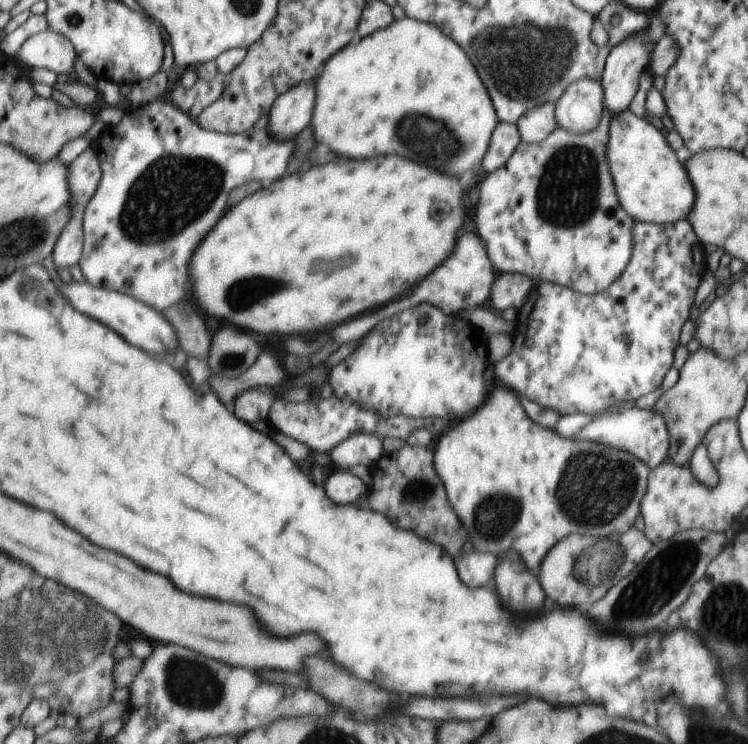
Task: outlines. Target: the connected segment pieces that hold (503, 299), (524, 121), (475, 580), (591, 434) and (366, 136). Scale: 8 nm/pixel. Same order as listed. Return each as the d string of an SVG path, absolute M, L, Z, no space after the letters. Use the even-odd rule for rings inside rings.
M499 273L490 292L489 304L494 304L498 310L515 308L520 312L533 287L531 278L524 274Z
M554 102L542 104L538 108L532 108L518 119L516 124L519 126L522 142L538 144L548 138L548 134L557 127L555 110Z
M470 552L464 556L456 558L456 564L460 564L460 576L472 584L472 588L482 588L488 586L494 578L494 568L496 568L496 558L492 554L484 552Z
M628 406L620 412L608 410L594 420L590 420L576 434L575 438L588 440L588 442L600 442L600 444L606 444L610 448L626 450L626 452L630 452L644 461L650 470L654 470L659 464L666 462L671 450L670 432L665 417L660 412L656 412L654 408L642 409Z
M408 17L394 20L388 28L364 36L357 44L349 43L332 56L321 70L316 88L319 88L319 103L312 122L318 140L328 144L334 152L358 160L398 154L418 164L428 164L438 172L448 172L448 176L466 178L466 174L476 172L482 158L486 158L490 136L498 124L492 99L464 50L439 26Z

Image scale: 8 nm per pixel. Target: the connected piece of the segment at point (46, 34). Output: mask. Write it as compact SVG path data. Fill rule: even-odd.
M51 28L35 34L18 54L27 69L48 68L58 74L69 73L70 81L78 78L79 49L65 34Z

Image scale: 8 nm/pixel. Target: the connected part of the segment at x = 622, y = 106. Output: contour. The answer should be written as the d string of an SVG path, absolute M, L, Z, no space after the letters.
M656 12L649 13L651 19L651 26L648 32L644 34L636 34L624 40L623 43L616 44L614 50L610 52L606 60L606 69L603 71L601 81L605 89L605 110L611 116L618 116L620 112L628 111L630 100L634 98L638 92L638 78L644 72L644 68L648 66L648 58L650 52L655 48L655 44L667 32L667 24L664 24L662 18Z

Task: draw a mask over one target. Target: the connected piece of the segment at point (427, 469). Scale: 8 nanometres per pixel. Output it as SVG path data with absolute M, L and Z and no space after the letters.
M406 445L390 456L381 456L371 467L373 475L372 492L368 496L368 504L374 512L384 512L384 516L392 516L400 528L412 528L412 532L420 532L426 540L448 548L452 556L460 554L467 536L466 526L459 514L452 508L447 496L446 485L439 473L434 472L435 452L430 446Z

